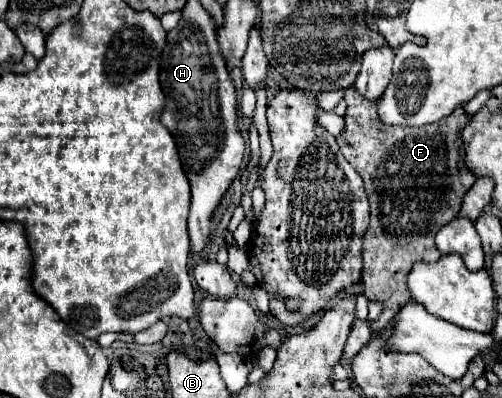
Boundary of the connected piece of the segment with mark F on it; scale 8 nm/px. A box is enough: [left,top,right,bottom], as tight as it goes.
[336,87,476,335]

